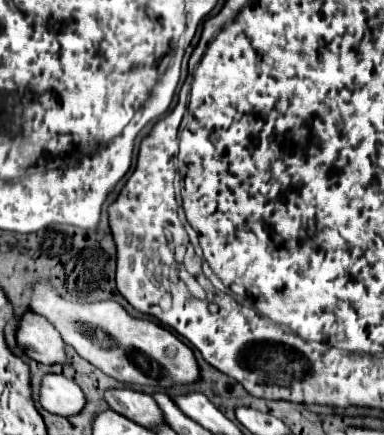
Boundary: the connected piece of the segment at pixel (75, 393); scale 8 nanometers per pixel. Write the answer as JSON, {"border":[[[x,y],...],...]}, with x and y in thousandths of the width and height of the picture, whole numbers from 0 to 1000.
{"border":[[[164,862],[112,867],[112,885],[107,885],[112,940],[159,959],[185,959],[185,954],[206,954],[221,940],[221,926],[227,917],[195,876]]]}

